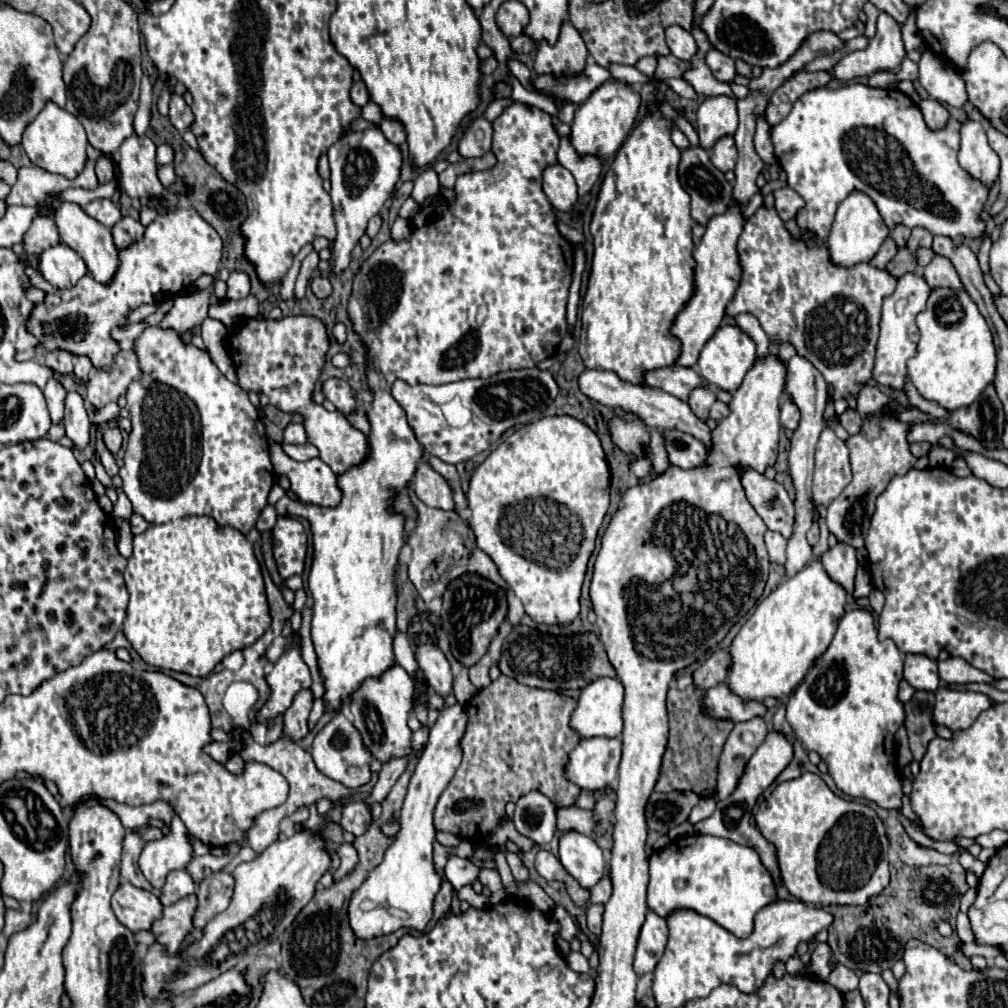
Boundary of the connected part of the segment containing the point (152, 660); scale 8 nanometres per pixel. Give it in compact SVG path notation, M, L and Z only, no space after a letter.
M184 517L172 523L164 523L164 525L150 525L144 533L134 537L134 553L128 559L128 567L124 571L124 581L126 581L126 589L130 593L130 603L126 609L126 621L124 621L124 635L130 641L130 645L134 647L134 651L152 667L158 669L172 669L172 671L180 671L180 673L188 673L194 677L206 677L226 655L230 655L232 651L240 651L250 647L252 643L256 643L264 631L270 627L270 613L268 613L268 603L266 603L266 593L264 593L264 579L262 579L262 571L260 565L254 557L252 545L248 543L248 539L232 529L232 527L220 527L216 525L216 521L212 517Z

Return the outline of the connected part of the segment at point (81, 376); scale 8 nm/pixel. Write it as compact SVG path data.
M76 357L76 363L74 363L74 381L80 383L80 385L86 385L90 369L92 369L92 363L90 363L88 357Z

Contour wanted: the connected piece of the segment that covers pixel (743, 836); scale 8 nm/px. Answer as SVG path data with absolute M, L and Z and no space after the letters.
M774 729L768 731L764 743L762 743L762 745L754 751L754 755L748 759L746 769L744 769L742 777L738 779L738 785L736 785L734 793L732 793L726 801L718 801L716 811L714 811L708 819L704 819L704 821L700 821L700 823L694 825L694 831L696 831L696 833L706 833L706 835L714 835L714 837L724 837L724 839L730 839L730 841L734 841L734 843L738 843L738 845L752 847L752 849L760 855L764 867L772 873L774 879L778 879L778 865L776 865L774 847L772 847L772 845L760 835L760 831L752 825L752 809L754 809L758 797L760 797L760 795L776 781L776 777L790 765L792 757L794 757L794 745L792 745L792 741L790 741L784 733L780 733L780 731L774 731Z

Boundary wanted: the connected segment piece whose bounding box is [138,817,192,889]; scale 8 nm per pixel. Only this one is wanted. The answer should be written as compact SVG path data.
M174 817L170 823L170 833L158 841L146 843L138 865L144 877L156 887L162 889L166 875L172 869L184 869L192 859L192 847L188 843L188 833L180 817Z

